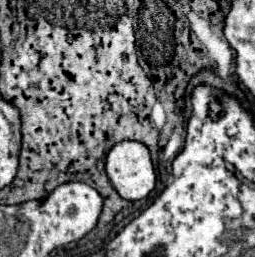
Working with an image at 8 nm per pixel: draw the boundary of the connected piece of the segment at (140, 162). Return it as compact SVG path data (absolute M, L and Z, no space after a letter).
M139 141L117 143L107 153L105 169L117 193L127 201L147 197L157 181L149 149Z

